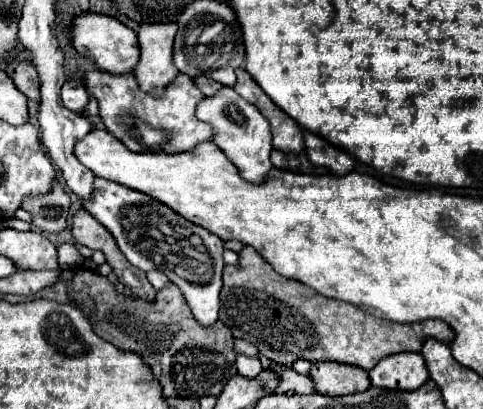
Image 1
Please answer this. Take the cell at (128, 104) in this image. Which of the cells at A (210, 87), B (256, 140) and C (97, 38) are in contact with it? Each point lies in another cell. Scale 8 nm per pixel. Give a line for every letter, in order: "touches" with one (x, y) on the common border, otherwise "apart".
A: touches (199, 87)
B: touches (202, 120)
C: touches (111, 73)

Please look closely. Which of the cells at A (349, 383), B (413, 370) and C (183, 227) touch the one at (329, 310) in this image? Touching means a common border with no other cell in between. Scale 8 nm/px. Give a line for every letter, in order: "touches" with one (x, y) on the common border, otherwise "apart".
A: touches (342, 362)
B: touches (394, 354)
C: touches (220, 292)

